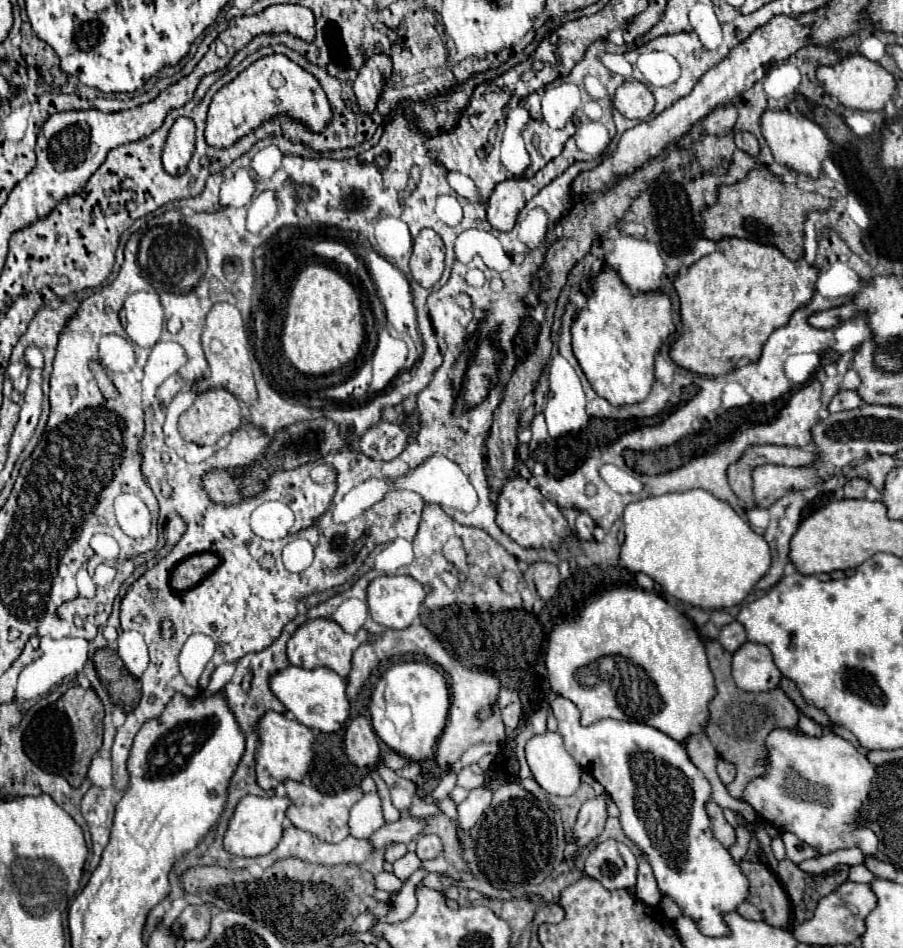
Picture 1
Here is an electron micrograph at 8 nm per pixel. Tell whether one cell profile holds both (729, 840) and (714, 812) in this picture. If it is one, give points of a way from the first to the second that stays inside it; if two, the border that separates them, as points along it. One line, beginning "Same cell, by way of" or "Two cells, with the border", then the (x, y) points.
Same cell, by way of (719, 826)

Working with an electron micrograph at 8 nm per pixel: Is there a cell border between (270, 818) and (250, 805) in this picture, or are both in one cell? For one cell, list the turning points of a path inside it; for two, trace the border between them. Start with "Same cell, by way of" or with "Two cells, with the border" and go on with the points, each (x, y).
Same cell, by way of (261, 807)

